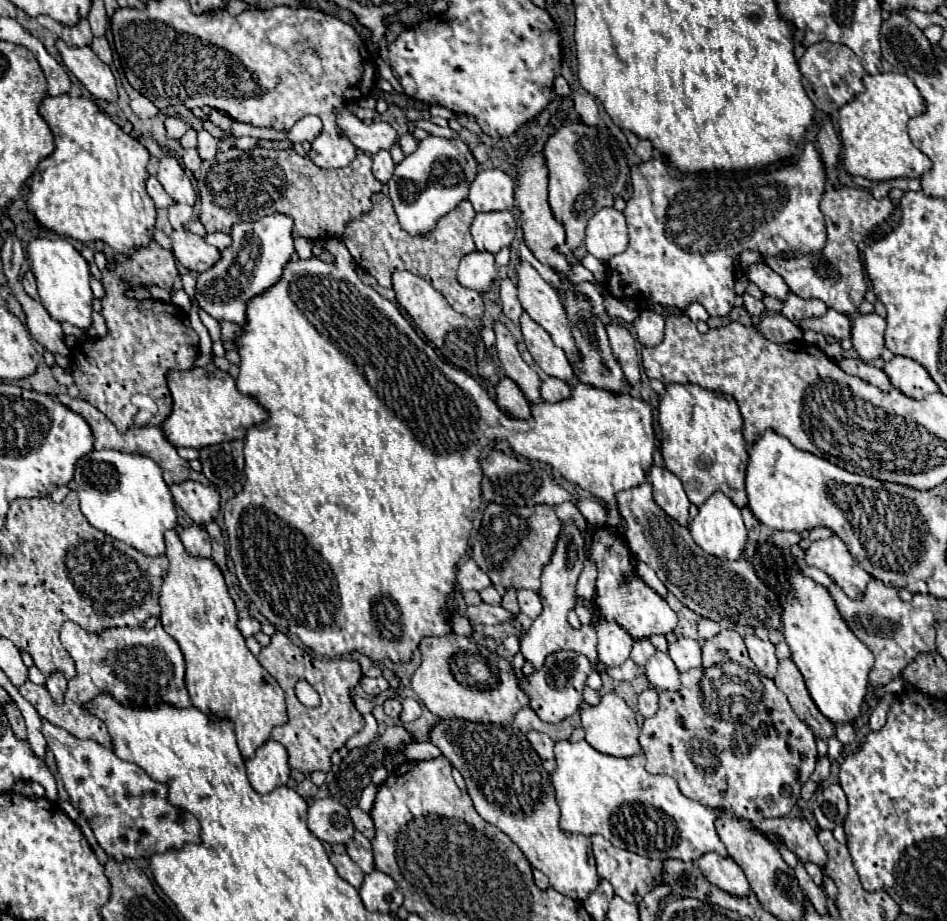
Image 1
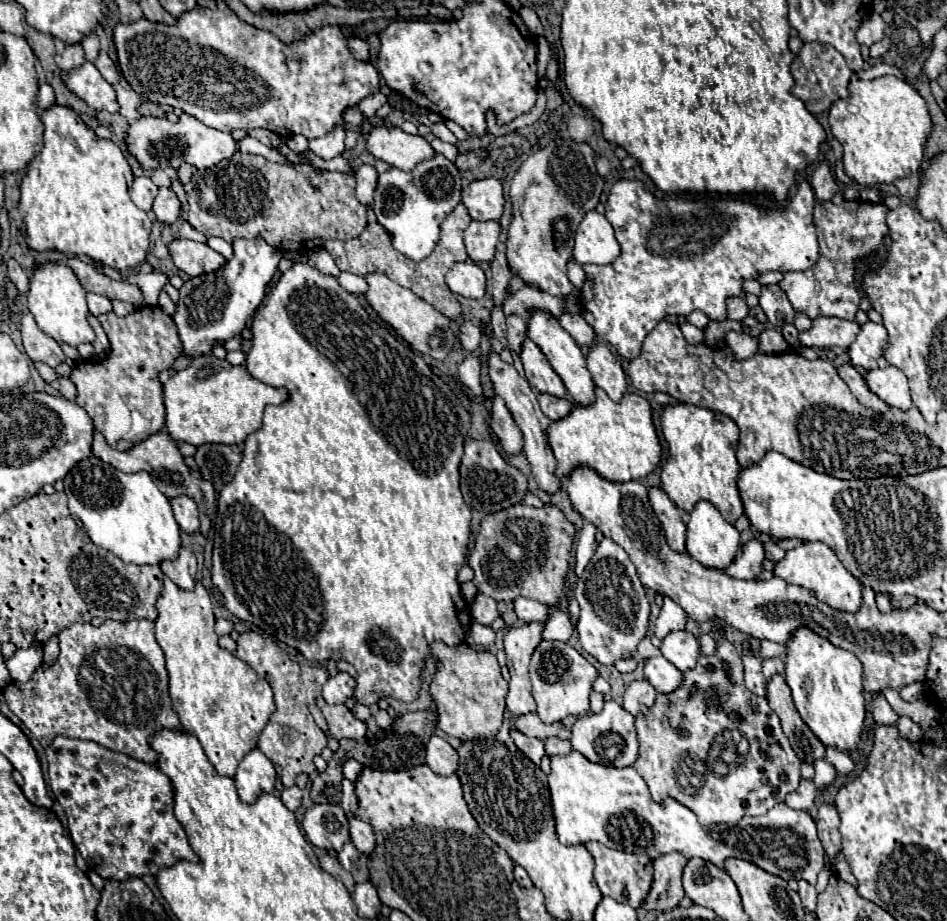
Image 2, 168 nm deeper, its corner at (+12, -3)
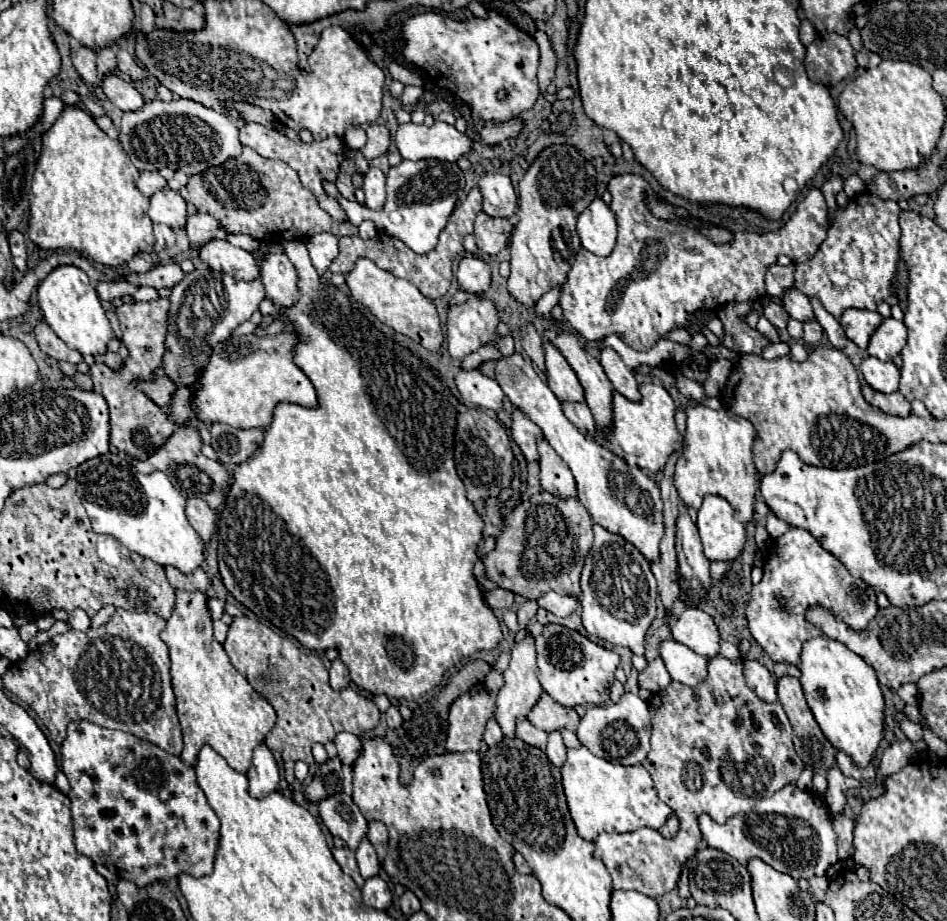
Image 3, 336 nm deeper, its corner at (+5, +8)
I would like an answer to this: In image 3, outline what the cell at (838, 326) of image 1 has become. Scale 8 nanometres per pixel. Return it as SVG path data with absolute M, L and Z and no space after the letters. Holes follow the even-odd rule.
M847 309L843 311L839 325L845 331L847 339L851 339L857 347L865 349L869 343L871 333L875 327L883 321L883 317L877 311L867 311L867 309Z

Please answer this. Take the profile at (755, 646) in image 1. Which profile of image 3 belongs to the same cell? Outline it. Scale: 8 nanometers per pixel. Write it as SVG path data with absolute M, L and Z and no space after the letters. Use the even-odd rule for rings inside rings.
M745 661L745 679L747 685L761 697L767 701L777 701L777 677L773 673L767 671L765 665L761 665L759 661Z

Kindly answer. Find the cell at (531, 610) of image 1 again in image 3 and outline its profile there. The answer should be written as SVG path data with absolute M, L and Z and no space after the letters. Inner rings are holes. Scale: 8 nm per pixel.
M549 591L545 595L541 595L537 599L537 605L549 613L553 613L555 617L569 617L575 609L577 609L577 601L575 597L569 595L559 595L555 591Z

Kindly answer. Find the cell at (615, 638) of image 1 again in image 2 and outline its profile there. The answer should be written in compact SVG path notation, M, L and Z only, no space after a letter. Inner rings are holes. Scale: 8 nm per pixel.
M604 538L578 578L574 596L580 604L576 630L582 648L602 664L614 664L616 660L632 658L638 642L648 630L650 602L628 554L618 544Z

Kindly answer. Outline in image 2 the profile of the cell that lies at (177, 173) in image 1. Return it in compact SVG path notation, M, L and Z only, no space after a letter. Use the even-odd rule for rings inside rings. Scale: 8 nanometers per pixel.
M160 188L152 212L160 224L174 224L180 218L180 202L170 188Z

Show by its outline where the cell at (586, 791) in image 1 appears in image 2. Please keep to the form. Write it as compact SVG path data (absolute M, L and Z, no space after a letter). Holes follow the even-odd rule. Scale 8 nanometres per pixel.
M580 752L554 756L548 776L556 834L562 844L586 844L596 840L608 848L646 854L658 858L668 852L682 852L686 858L710 860L724 868L726 858L748 860L768 874L782 880L806 880L816 884L818 872L824 868L824 850L816 836L816 824L808 812L776 804L762 816L744 816L738 824L702 826L696 814L672 798L664 806L650 798L646 782L634 768L600 766L586 760Z

